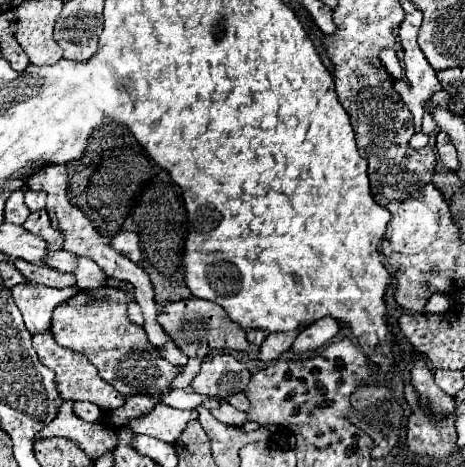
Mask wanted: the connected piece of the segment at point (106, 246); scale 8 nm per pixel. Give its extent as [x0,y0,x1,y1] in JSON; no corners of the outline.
[23,164,187,368]

